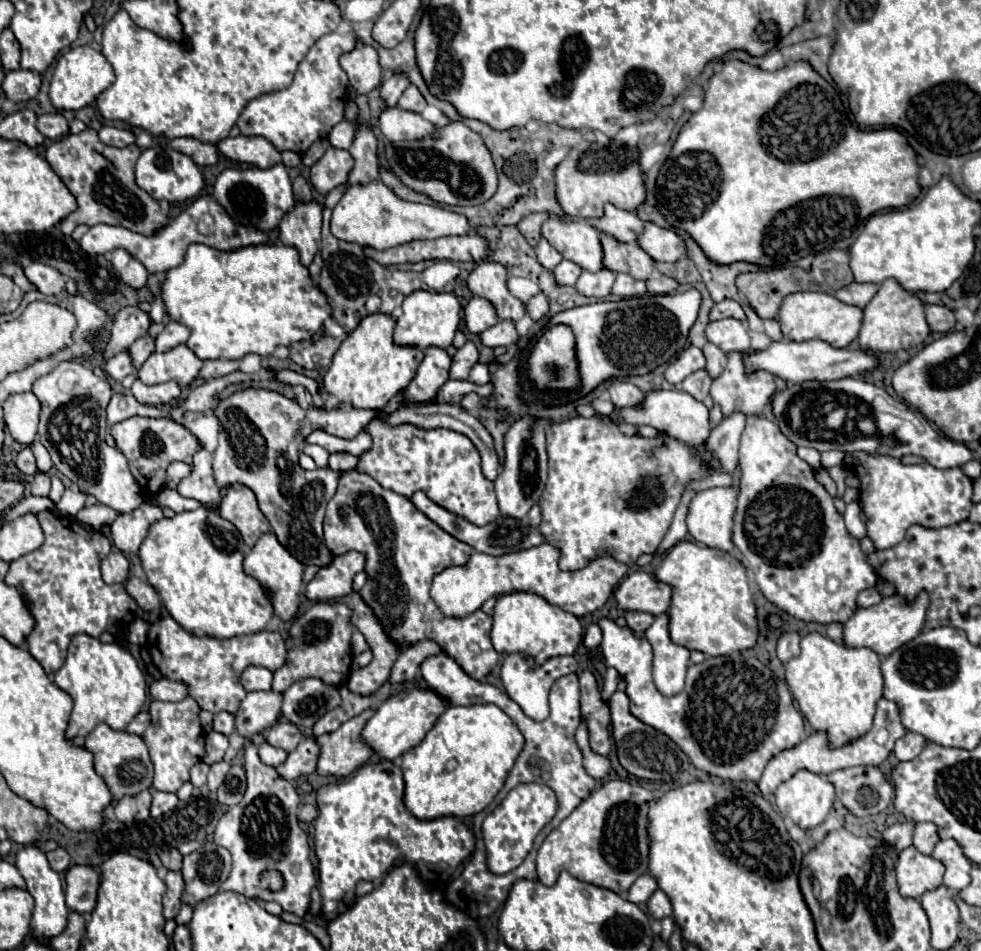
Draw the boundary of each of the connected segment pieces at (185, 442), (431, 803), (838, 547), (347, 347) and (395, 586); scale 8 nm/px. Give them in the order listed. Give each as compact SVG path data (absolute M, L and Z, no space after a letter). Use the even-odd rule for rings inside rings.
M133 416L119 424L111 426L111 436L115 438L115 446L125 454L129 460L129 468L135 476L135 482L141 488L143 498L157 496L165 486L165 472L171 462L193 462L193 454L201 450L199 440L185 430L173 418L141 418Z
M479 704L479 706L449 706L433 724L433 728L425 734L417 748L411 748L403 754L401 772L405 780L403 804L405 808L419 820L435 820L443 816L465 818L483 812L501 790L505 782L505 772L513 768L513 760L521 752L521 732L513 728L513 722L505 712L493 704ZM453 760L453 770L445 766Z
M749 416L741 434L739 450L739 496L733 518L733 544L745 556L745 564L753 574L755 584L777 608L805 622L845 622L857 610L857 594L873 588L877 576L867 562L867 556L859 548L859 540L853 538L843 522L843 516L833 506L829 492L815 480L815 470L797 456L797 446L787 440L775 422Z
M371 314L365 316L359 322L359 326L341 342L331 368L323 376L325 392L333 394L339 400L339 404L381 410L415 378L417 366L423 360L423 350L411 346L395 346L393 326L395 320L391 316Z
M353 470L343 474L335 496L327 504L325 542L335 556L349 550L357 550L365 556L365 572L369 580L359 594L381 622L385 634L401 650L421 640L433 640L441 646L445 656L461 664L461 668L475 680L483 680L497 664L499 654L489 638L493 624L489 614L477 610L467 618L447 618L429 598L433 576L449 566L467 564L475 550L437 528L437 524L419 512L409 498L385 490L369 474ZM343 504L349 506L347 518L339 516L339 506Z

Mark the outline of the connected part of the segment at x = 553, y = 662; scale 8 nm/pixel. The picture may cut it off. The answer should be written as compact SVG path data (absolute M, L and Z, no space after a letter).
M509 654L503 660L503 668L501 668L501 682L505 686L507 696L517 702L521 706L521 710L531 718L531 720L545 720L549 716L549 704L547 704L547 696L549 690L553 686L553 682L565 674L573 674L577 672L577 660L573 656L555 656L549 658L545 664L541 664L539 668L533 668L533 664L529 664L529 658L523 654Z

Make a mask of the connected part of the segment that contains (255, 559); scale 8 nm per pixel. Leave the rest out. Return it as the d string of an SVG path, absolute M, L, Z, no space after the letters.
M273 532L263 534L257 544L251 548L251 552L245 556L243 560L243 570L247 576L259 580L259 584L263 586L263 590L267 590L275 616L279 616L281 620L291 620L299 608L301 602L301 588L303 588L303 564L293 558L277 540L277 536L273 536Z

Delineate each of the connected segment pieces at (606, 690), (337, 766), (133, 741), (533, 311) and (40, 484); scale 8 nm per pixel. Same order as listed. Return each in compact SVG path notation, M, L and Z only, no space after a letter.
M608 667L603 676L603 684L601 690L601 698L603 701L608 701L613 693L617 690L620 675L615 668Z
M365 710L359 716L343 722L335 732L329 732L317 738L319 776L345 778L373 756L373 752L359 738L363 726L371 716L373 716L373 710Z
M99 724L87 738L85 748L95 756L95 770L105 780L111 790L111 806L115 806L123 796L137 796L143 790L151 788L153 782L153 762L149 758L147 746L141 736L111 730L107 724Z
M543 292L535 294L529 302L525 302L525 310L527 316L531 316L533 320L541 320L549 312L549 302L545 300L545 294Z
M37 472L35 478L33 478L33 484L31 484L31 494L33 496L47 496L49 494L49 488L51 488L49 474Z

